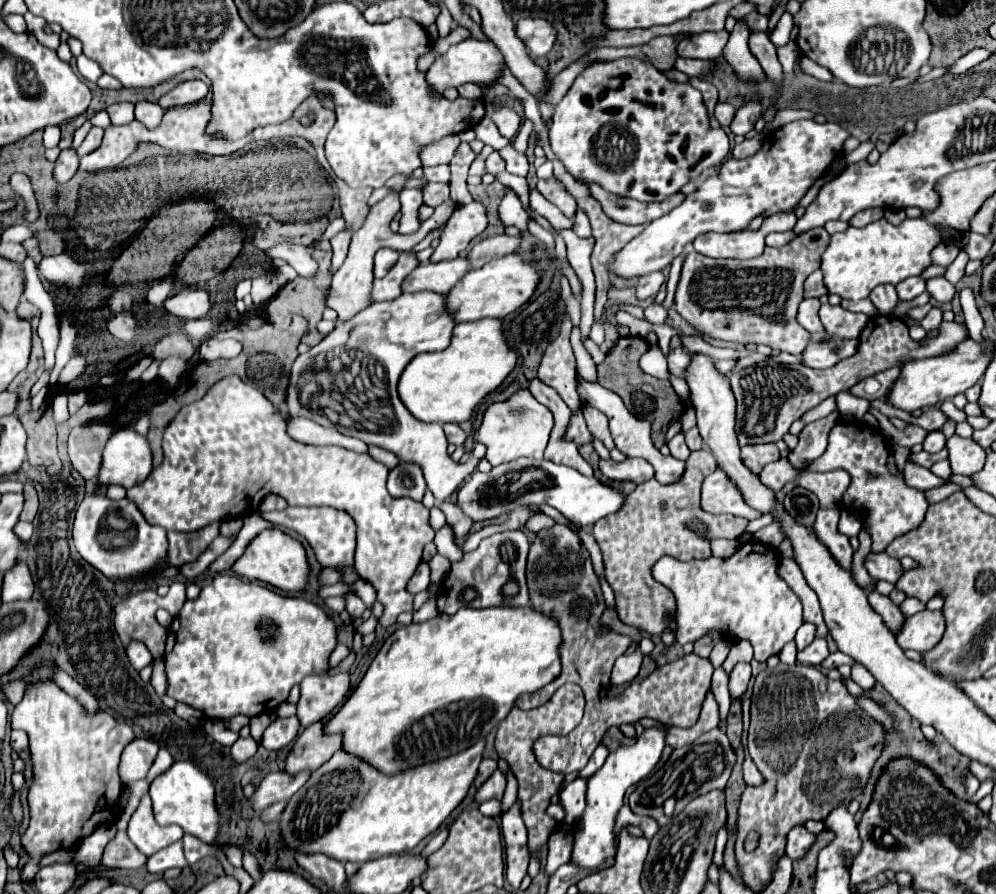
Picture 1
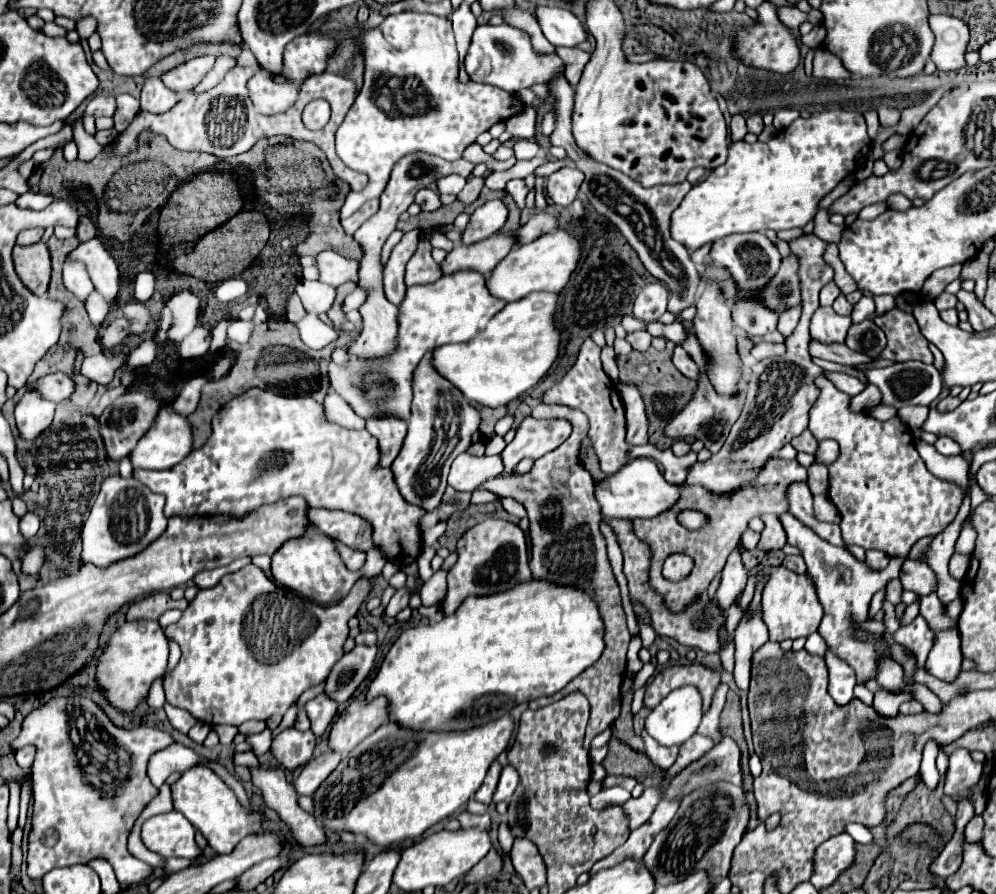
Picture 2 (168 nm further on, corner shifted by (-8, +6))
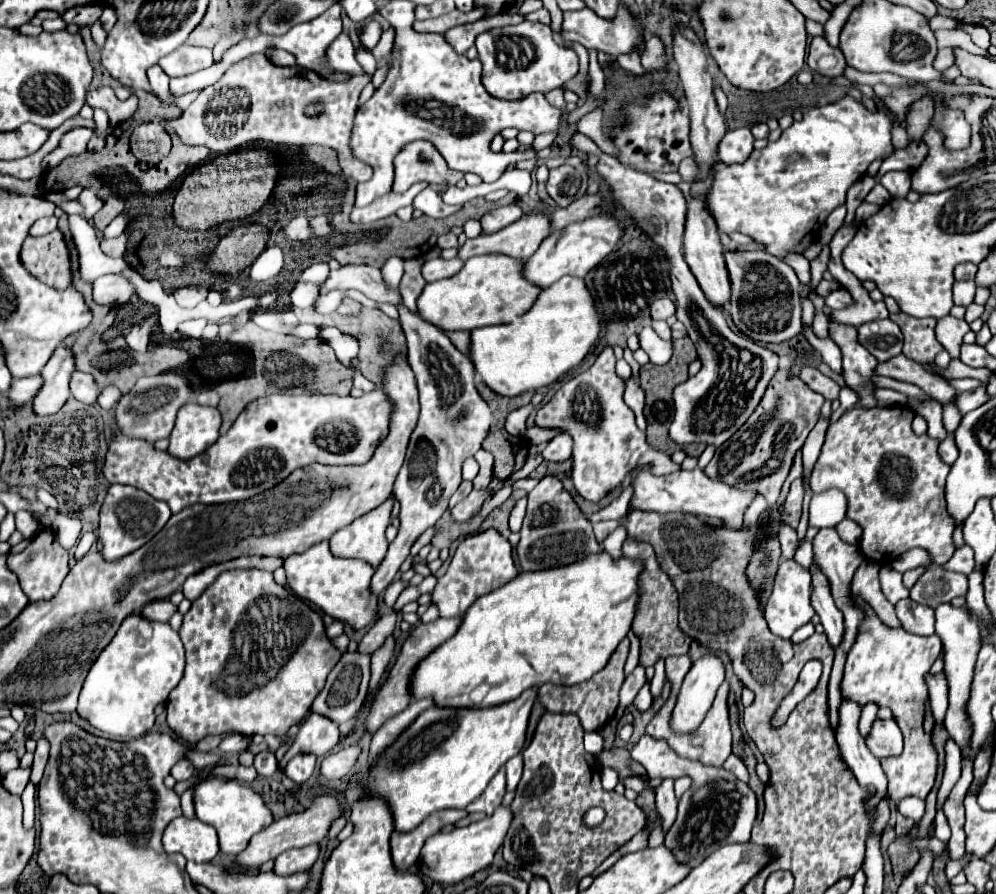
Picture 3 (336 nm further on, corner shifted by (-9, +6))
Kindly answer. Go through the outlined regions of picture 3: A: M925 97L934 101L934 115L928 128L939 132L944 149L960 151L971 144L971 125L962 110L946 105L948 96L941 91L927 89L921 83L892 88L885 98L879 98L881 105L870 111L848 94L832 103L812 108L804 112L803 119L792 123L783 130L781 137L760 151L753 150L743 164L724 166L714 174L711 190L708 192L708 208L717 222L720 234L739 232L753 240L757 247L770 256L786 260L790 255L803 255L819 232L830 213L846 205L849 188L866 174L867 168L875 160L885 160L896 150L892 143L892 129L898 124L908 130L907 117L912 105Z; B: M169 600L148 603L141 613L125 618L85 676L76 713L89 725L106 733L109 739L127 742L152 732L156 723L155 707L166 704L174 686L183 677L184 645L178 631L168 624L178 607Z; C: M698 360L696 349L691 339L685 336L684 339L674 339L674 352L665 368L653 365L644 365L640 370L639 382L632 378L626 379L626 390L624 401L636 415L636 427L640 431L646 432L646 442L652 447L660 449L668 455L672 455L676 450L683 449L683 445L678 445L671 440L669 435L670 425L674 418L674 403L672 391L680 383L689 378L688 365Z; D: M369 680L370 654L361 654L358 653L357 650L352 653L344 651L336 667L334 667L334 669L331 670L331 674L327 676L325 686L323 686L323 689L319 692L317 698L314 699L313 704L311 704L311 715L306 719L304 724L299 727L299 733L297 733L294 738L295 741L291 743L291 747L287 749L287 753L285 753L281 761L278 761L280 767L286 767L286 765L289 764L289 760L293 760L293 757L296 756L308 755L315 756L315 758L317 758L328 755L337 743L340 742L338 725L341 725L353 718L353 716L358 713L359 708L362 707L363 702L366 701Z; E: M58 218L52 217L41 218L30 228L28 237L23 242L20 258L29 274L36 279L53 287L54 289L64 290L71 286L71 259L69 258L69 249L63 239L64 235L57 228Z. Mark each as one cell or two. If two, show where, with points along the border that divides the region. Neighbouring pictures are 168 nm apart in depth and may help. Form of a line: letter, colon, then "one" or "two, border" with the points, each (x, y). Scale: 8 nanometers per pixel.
A: one
B: two, border (140, 613), (150, 620), (167, 623)
C: two, border (639, 382), (638, 385), (644, 392), (643, 415), (646, 431)
D: two, border (311, 713), (322, 715), (337, 725)
E: two, border (57, 229), (55, 228), (46, 234), (28, 235)

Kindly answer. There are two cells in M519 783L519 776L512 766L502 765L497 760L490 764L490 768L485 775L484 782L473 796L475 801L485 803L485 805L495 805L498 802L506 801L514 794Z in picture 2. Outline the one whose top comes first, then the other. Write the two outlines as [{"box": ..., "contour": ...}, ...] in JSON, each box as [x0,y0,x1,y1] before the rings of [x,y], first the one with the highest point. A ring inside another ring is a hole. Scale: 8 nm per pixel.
[{"box":[473,760,502,807],"contour":[[[494,760],[492,764],[490,764],[490,768],[485,775],[484,782],[473,796],[475,801],[479,801],[479,803],[485,803],[485,805],[492,807],[492,796],[497,787],[501,771],[502,765],[500,765],[497,760]]]},{"box":[492,765,519,805],"contour":[[[510,765],[502,768],[497,787],[492,796],[493,805],[508,800],[517,789],[518,783],[519,776],[516,769]]]}]

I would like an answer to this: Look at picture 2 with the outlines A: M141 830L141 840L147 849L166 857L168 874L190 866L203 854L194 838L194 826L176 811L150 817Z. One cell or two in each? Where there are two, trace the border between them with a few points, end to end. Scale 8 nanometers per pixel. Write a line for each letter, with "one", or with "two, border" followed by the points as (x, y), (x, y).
A: two, border (166, 858), (180, 856), (193, 861)

